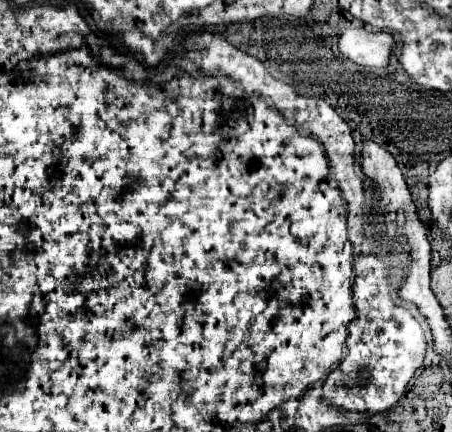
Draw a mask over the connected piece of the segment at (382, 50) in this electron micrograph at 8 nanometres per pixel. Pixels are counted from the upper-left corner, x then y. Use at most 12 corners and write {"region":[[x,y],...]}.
{"region":[[354,27],[340,51],[356,65],[386,67],[396,41],[390,33]]}

